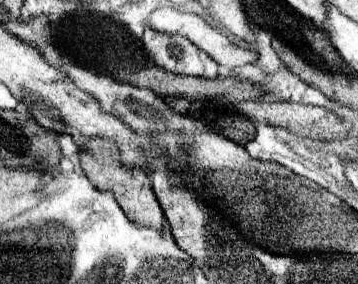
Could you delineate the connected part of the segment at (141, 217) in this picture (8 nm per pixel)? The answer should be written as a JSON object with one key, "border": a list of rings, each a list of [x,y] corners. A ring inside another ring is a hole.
{"border":[[[93,139],[89,143],[89,151],[81,151],[81,165],[83,171],[87,175],[87,179],[101,191],[109,191],[113,193],[115,201],[119,201],[123,213],[131,219],[137,221],[137,225],[147,225],[151,229],[163,229],[165,217],[163,211],[153,195],[151,189],[151,177],[147,177],[139,167],[137,169],[127,169],[119,163],[119,153],[117,147],[113,145],[113,141],[105,141],[105,139]]]}

